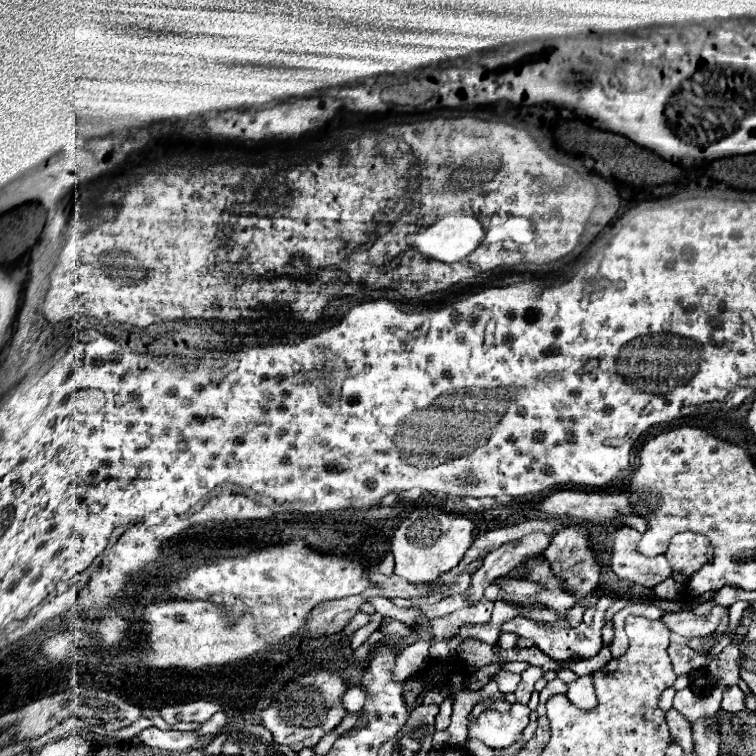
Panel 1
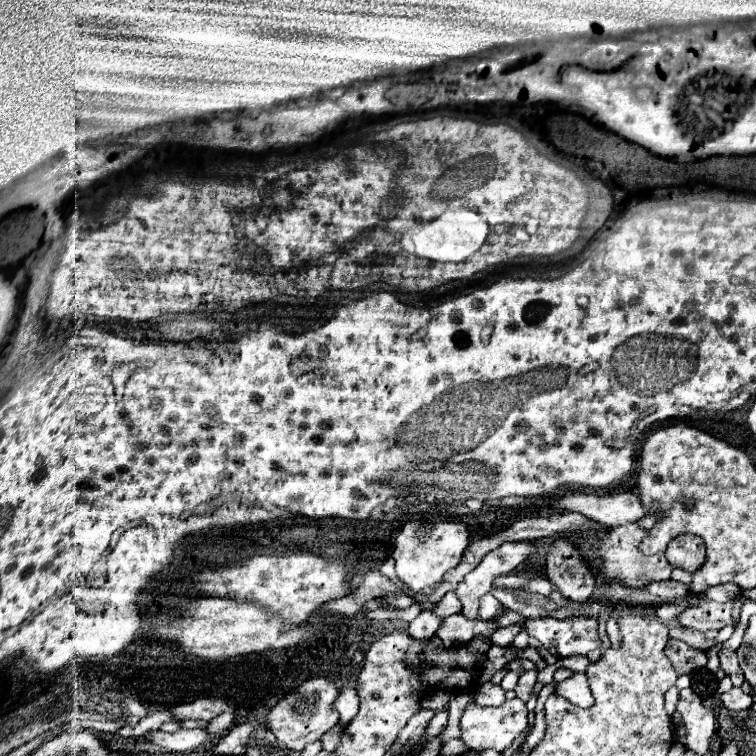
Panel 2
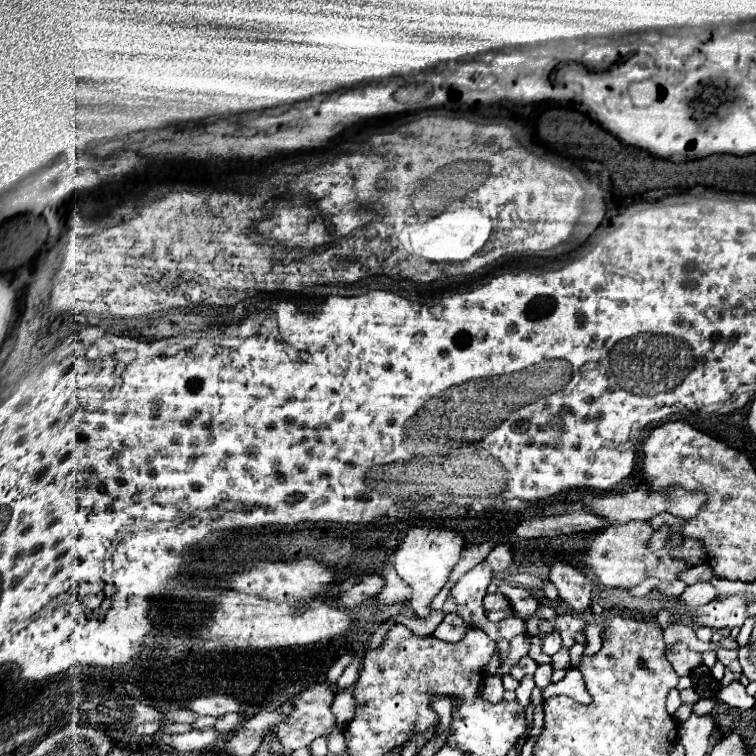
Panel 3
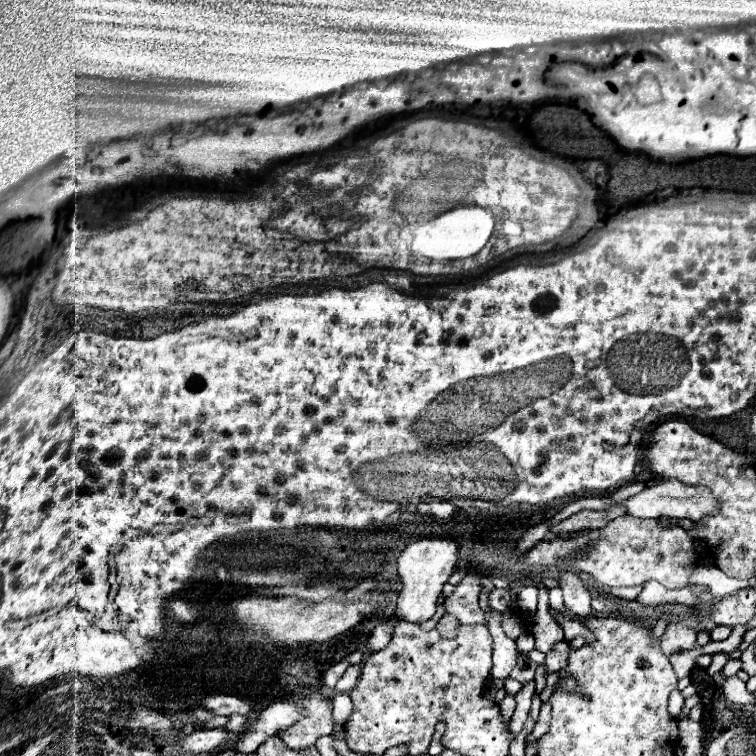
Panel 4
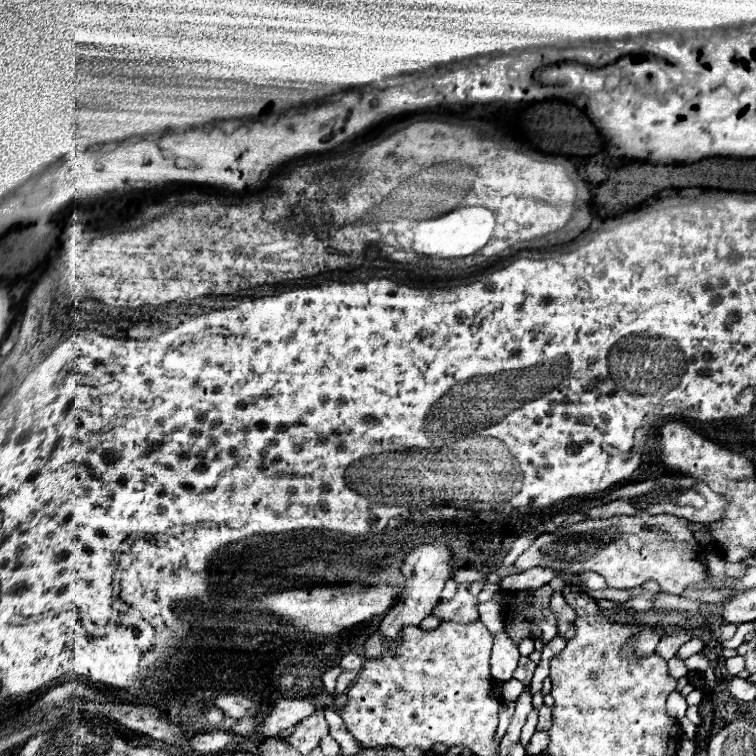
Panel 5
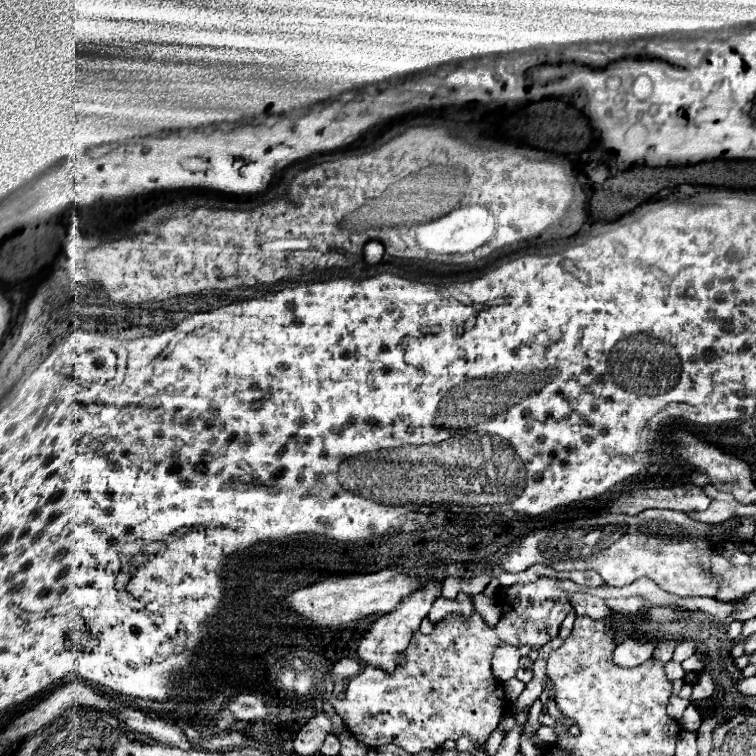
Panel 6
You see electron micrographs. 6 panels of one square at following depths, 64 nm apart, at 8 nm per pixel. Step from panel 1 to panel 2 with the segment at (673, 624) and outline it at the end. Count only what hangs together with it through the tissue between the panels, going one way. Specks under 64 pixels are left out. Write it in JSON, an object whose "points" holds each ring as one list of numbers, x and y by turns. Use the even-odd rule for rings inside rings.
{"points":[[728,600,724,604,718,602,700,602,698,606,686,608,680,616,678,622,686,628,694,628,698,632,706,630,720,630,724,626,738,626,738,622,732,620,732,606,734,602]]}

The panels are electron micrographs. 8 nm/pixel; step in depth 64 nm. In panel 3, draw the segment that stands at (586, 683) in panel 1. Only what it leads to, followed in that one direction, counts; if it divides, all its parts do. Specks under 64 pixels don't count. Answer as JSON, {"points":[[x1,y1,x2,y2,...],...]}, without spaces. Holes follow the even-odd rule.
{"points":[[568,668,566,676,558,684,550,684,550,686,546,686,542,690,542,698,544,700,548,700,552,696,558,696,558,694,570,696,570,698,574,698,576,702,582,702,582,704,590,704,592,702,592,696,586,692,582,674,576,668]]}

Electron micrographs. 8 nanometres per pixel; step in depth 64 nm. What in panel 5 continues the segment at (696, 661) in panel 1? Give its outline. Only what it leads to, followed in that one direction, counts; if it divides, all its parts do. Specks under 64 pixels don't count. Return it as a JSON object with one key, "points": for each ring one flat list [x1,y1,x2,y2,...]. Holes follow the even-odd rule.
{"points":[[672,658,672,660,668,660,668,670,670,670,670,676,672,678,682,678,682,676,686,676,686,666,684,666,684,662,680,660,680,658]]}

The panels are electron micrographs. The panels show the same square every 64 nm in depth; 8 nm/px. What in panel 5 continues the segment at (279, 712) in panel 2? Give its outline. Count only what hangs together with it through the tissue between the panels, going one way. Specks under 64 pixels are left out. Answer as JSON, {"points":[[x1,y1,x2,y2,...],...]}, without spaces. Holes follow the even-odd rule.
{"points":[[316,710,312,716,304,718,300,724,294,726,288,744,292,744,300,754,310,754,314,748,320,746,320,740,328,734,328,722,324,718,324,710]]}

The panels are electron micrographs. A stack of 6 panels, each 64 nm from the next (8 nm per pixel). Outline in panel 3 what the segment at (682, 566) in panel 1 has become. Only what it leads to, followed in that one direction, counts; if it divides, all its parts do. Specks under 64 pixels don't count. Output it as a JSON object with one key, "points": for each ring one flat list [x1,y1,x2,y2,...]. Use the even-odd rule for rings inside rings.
{"points":[[686,538,684,544,672,552,672,556,686,560,690,566,702,564,706,560,706,552,704,552,702,542,700,540,694,540,694,538]]}

